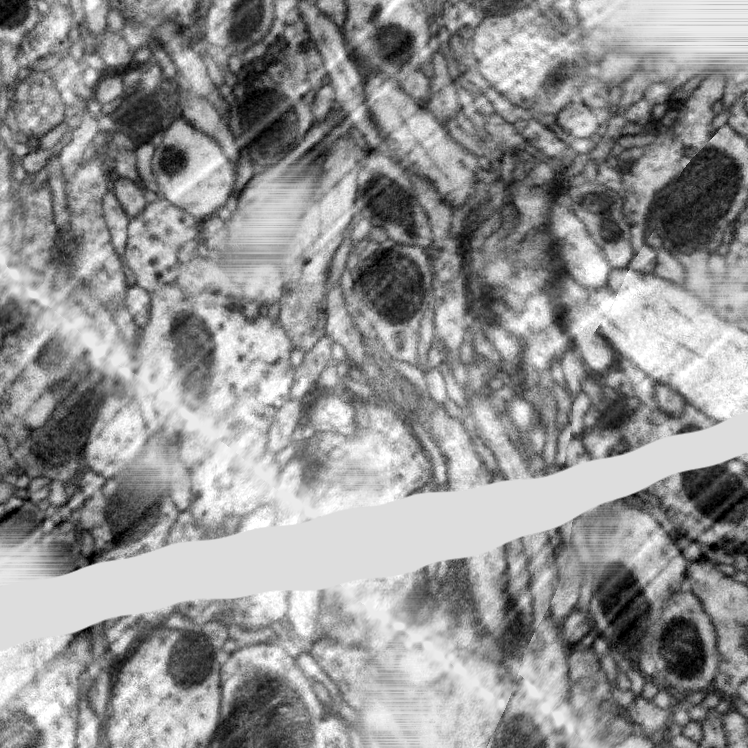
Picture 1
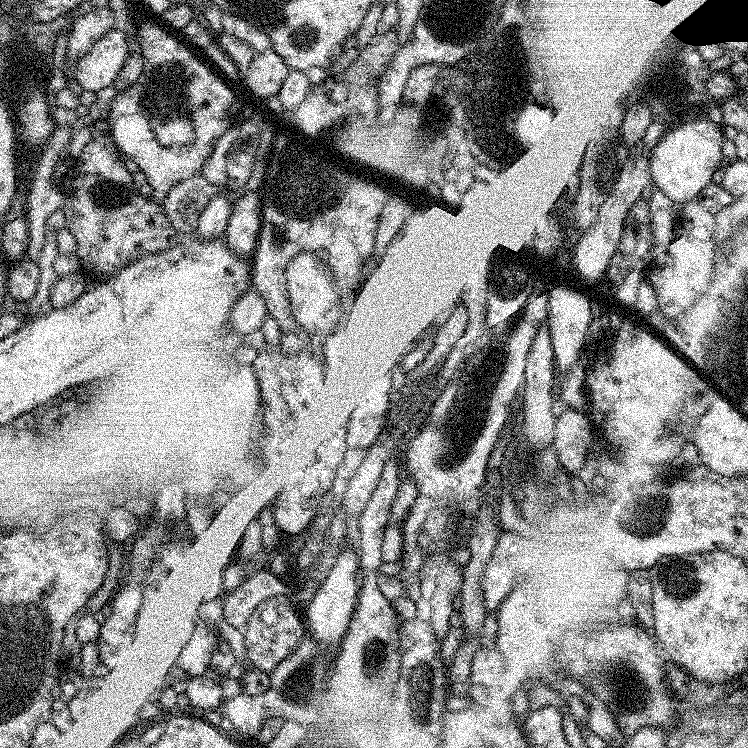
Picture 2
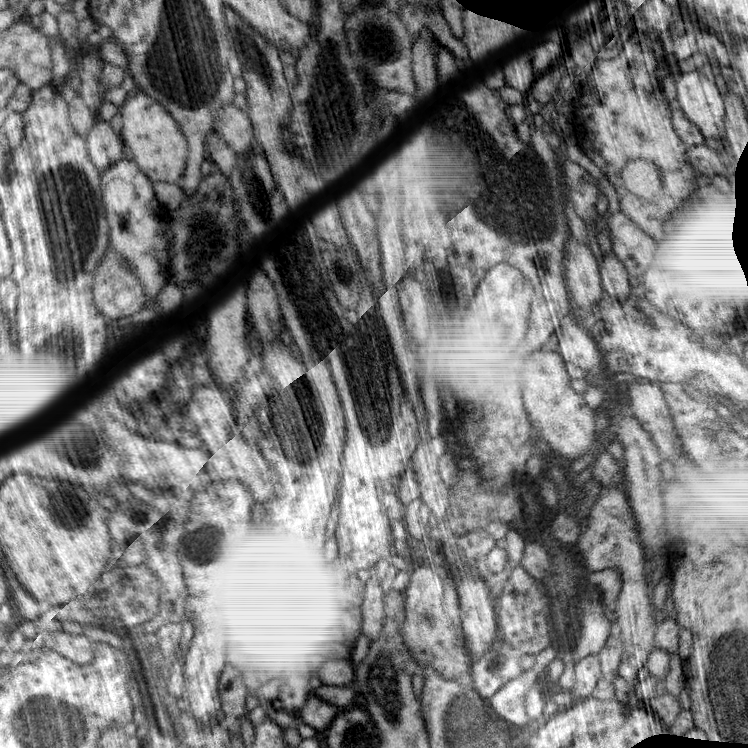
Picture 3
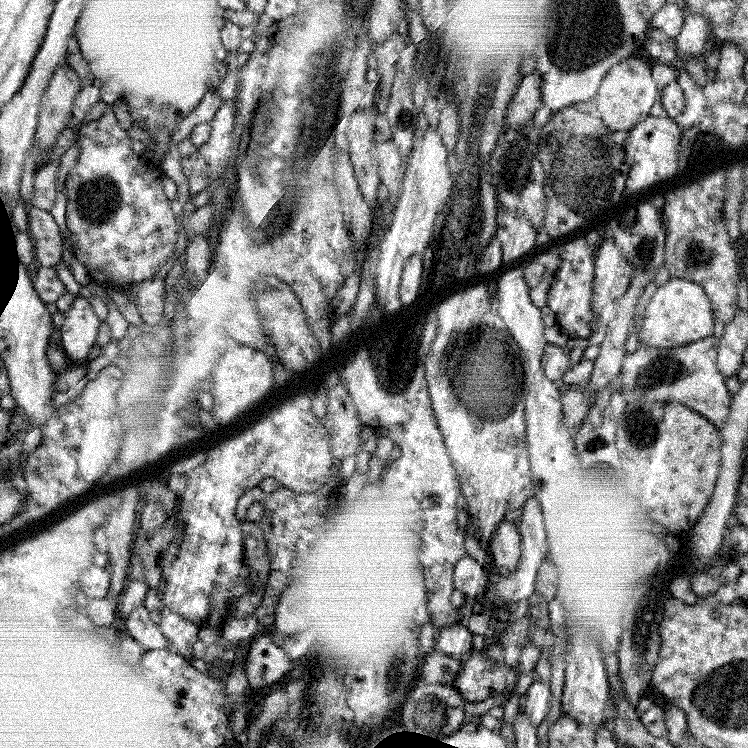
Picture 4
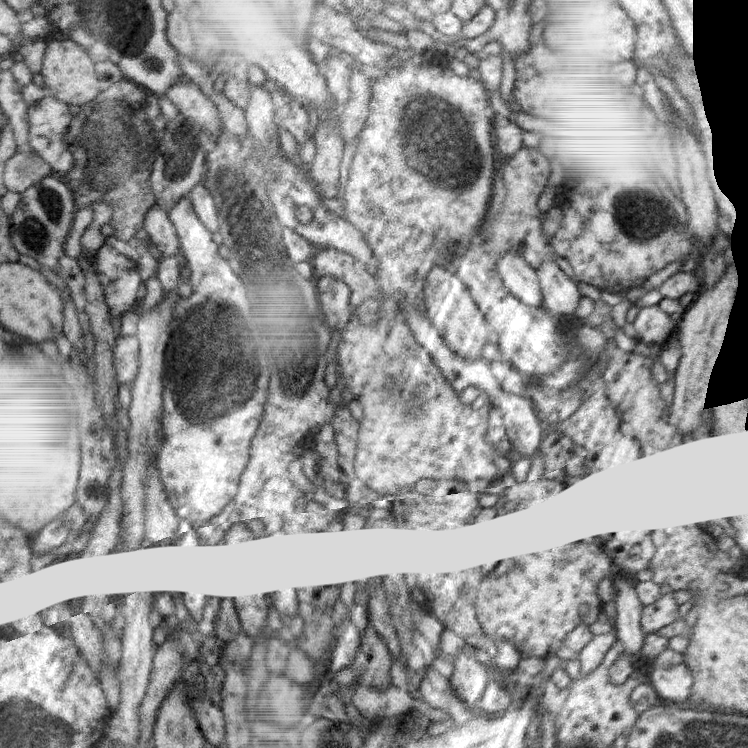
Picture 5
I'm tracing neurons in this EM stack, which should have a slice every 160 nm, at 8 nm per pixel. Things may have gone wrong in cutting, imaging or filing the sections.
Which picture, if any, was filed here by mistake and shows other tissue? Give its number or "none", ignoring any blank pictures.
none

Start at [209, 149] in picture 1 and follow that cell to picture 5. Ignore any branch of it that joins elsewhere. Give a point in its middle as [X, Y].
[69, 74]

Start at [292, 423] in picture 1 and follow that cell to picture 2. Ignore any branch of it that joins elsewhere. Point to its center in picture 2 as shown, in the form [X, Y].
[571, 435]

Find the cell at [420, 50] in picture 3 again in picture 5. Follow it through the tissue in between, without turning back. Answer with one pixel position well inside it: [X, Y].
[334, 29]

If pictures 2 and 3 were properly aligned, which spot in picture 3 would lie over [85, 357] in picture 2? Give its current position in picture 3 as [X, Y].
[741, 395]

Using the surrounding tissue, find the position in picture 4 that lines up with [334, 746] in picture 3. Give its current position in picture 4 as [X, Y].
[455, 722]

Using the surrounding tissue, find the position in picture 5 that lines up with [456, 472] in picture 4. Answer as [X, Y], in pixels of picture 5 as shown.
[240, 477]

